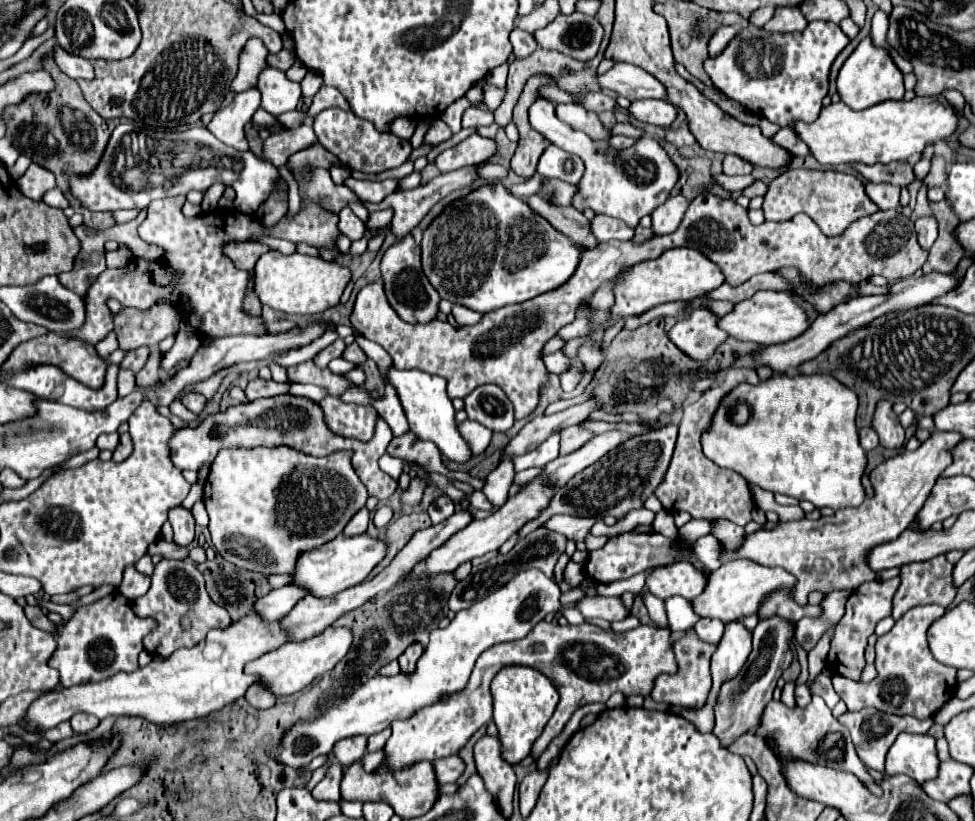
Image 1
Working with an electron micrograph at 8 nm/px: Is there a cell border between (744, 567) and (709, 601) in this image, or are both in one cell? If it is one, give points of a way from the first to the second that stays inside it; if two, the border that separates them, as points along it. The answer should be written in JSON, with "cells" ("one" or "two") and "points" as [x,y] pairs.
{"cells":"one","points":[[713,590]]}

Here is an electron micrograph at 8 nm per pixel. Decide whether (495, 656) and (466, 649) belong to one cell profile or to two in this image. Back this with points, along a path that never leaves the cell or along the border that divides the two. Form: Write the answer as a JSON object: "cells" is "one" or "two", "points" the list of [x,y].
{"cells":"two","points":[[441,698],[449,693],[456,693],[465,688],[477,659],[489,647],[523,639],[539,623]]}

